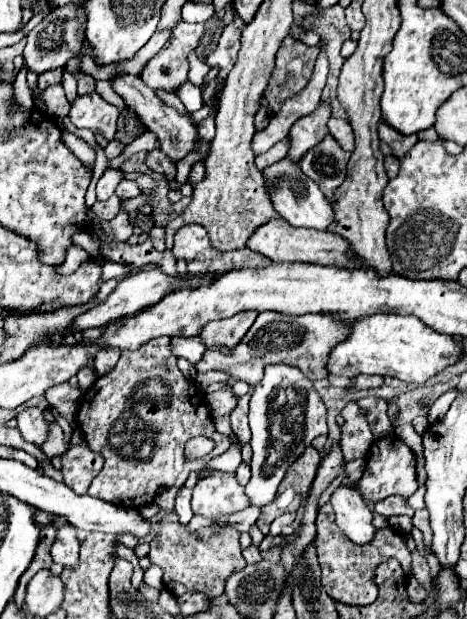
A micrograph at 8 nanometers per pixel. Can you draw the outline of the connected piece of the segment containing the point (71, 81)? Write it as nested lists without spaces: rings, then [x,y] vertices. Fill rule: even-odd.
[[[67,67],[63,69],[63,81],[61,81],[61,85],[63,85],[65,91],[67,91],[67,99],[73,101],[73,97],[77,95],[77,79],[69,73]]]

